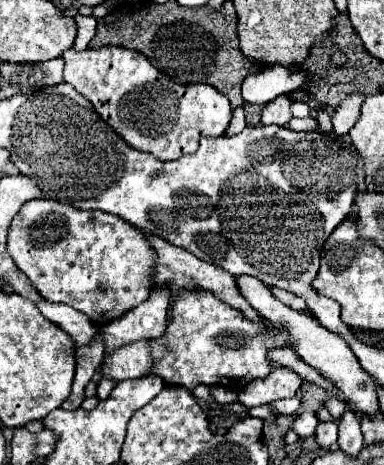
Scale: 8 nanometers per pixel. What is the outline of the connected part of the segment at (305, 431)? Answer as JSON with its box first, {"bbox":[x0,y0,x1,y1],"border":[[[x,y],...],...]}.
{"bbox":[290,412,318,438],"border":[[[302,412],[294,418],[294,422],[290,424],[290,430],[296,432],[298,438],[308,438],[314,434],[316,424],[318,424],[318,418],[314,412]]]}

